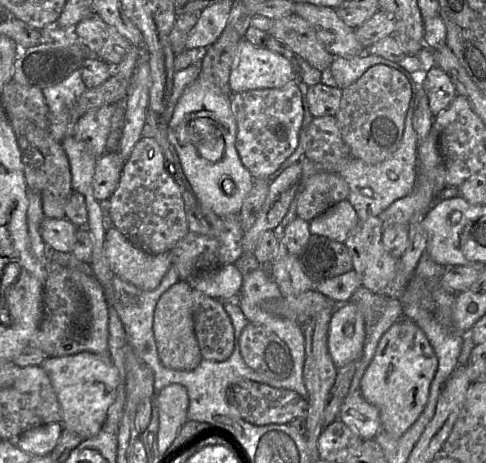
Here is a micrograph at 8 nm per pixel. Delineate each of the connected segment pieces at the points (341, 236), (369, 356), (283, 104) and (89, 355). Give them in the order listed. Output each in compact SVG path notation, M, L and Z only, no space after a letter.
M342 200L309 221L309 230L311 234L344 243L359 221L352 204Z
M363 286L354 292L350 302L355 303L364 313L366 338L349 393L360 389L363 374L374 357L380 339L395 322L403 317L400 300L387 298L383 293L374 293Z
M293 80L282 88L249 90L231 97L237 125L235 147L254 179L268 179L297 147L304 113L297 83Z
M83 351L68 356L48 357L40 366L49 376L57 395L63 428L77 433L83 440L96 436L116 399L120 383L119 370L109 355Z

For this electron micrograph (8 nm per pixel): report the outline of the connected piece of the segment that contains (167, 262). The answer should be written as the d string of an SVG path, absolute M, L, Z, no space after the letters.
M115 226L105 231L104 251L115 276L144 291L154 290L173 265L170 251L147 253L131 243Z

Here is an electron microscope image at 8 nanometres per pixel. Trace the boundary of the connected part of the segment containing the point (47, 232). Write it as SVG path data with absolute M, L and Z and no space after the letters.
M44 218L40 226L40 234L53 250L71 253L76 242L77 227L66 218Z

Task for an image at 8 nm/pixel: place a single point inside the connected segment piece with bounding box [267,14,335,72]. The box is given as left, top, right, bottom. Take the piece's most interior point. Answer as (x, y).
(296, 33)

